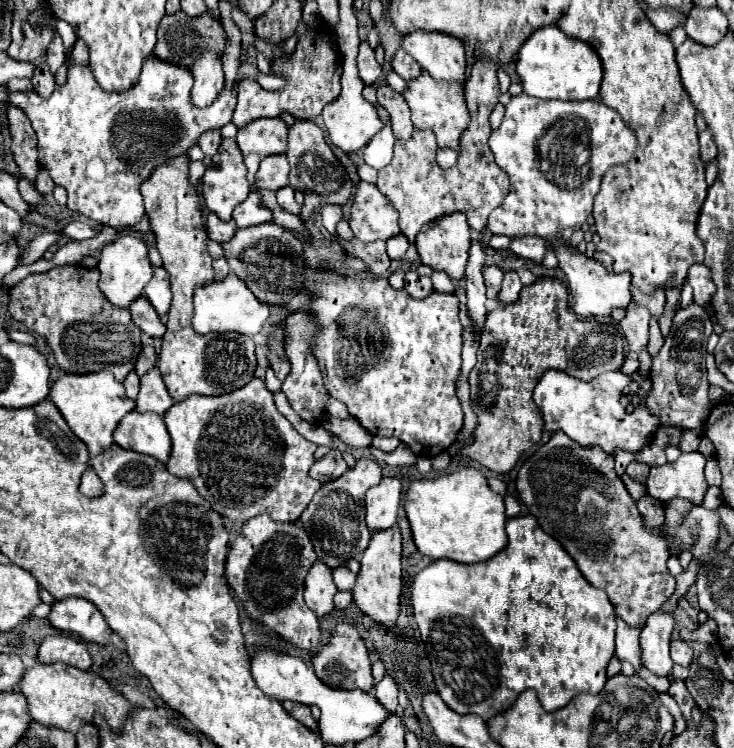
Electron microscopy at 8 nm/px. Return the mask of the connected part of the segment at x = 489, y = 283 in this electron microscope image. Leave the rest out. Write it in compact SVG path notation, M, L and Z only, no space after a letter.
M486 266L484 268L484 280L486 280L486 296L490 300L498 300L498 292L500 292L500 284L504 280L504 272L498 266Z

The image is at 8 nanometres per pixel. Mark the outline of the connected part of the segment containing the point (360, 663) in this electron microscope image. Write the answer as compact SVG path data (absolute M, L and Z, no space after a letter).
M338 624L334 636L330 638L330 642L326 646L322 646L320 652L316 652L314 660L312 660L314 672L316 676L332 686L332 688L342 688L342 690L372 690L374 686L374 678L370 674L370 660L368 660L368 648L364 638L360 636L360 632L356 630L356 626L352 624Z

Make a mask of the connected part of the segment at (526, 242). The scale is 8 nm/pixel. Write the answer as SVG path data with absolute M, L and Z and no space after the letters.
M526 236L526 238L516 238L510 242L510 250L522 258L528 258L536 264L542 264L544 254L546 254L546 242L536 238L536 236Z

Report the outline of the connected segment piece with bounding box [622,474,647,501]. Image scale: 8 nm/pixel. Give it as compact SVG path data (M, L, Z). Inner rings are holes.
M624 474L624 476L622 476L622 480L624 480L624 484L630 496L632 496L634 500L638 501L647 493L646 485L633 480L630 476L628 476L628 474Z

